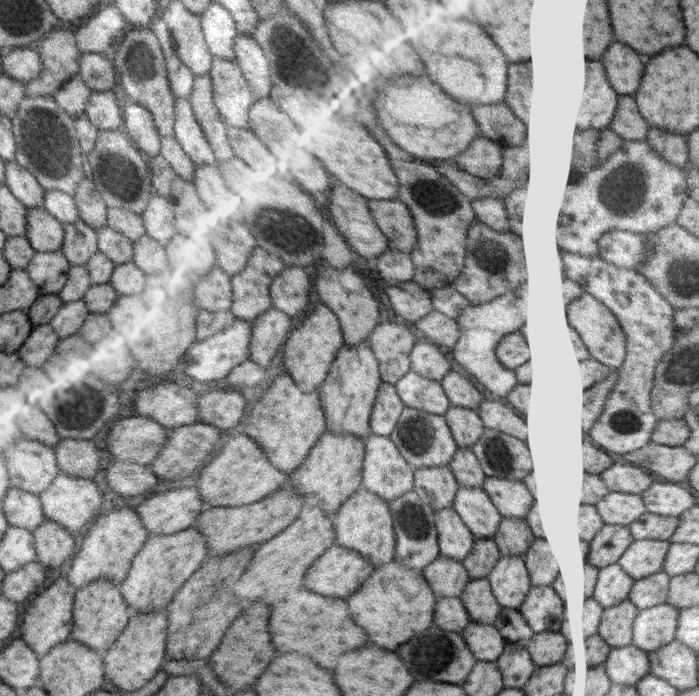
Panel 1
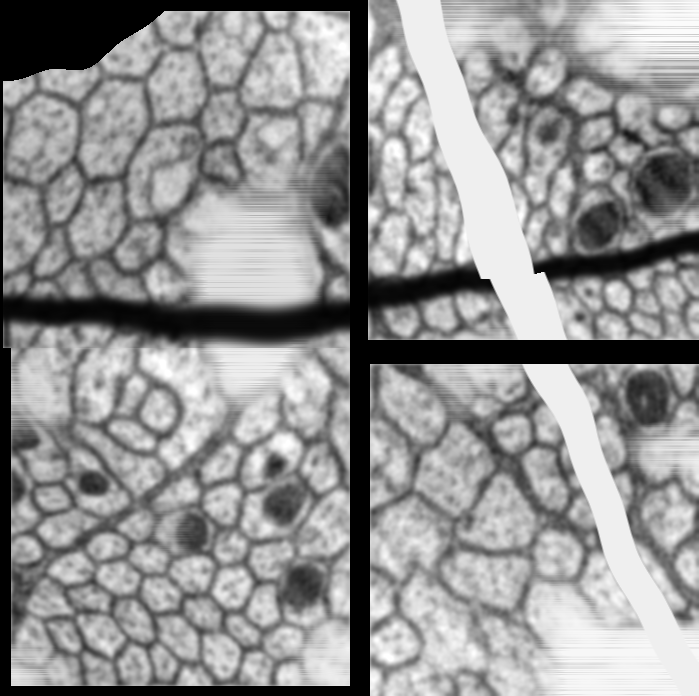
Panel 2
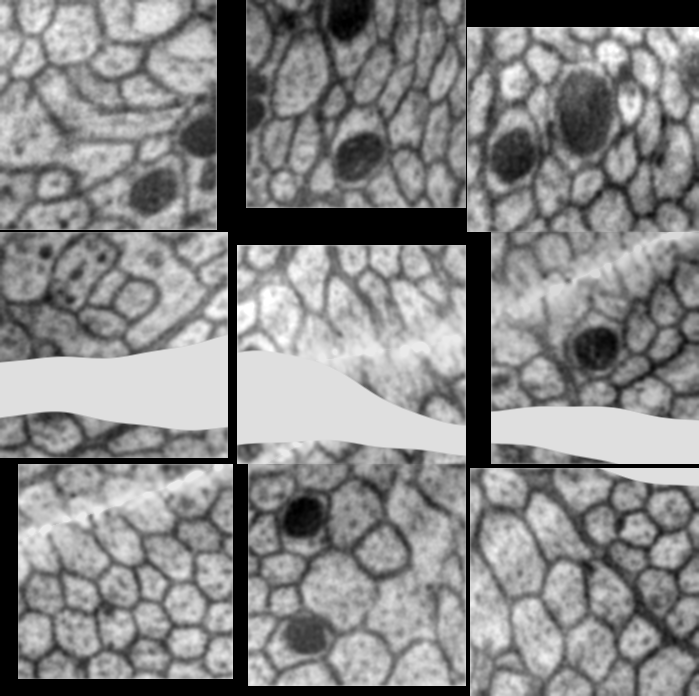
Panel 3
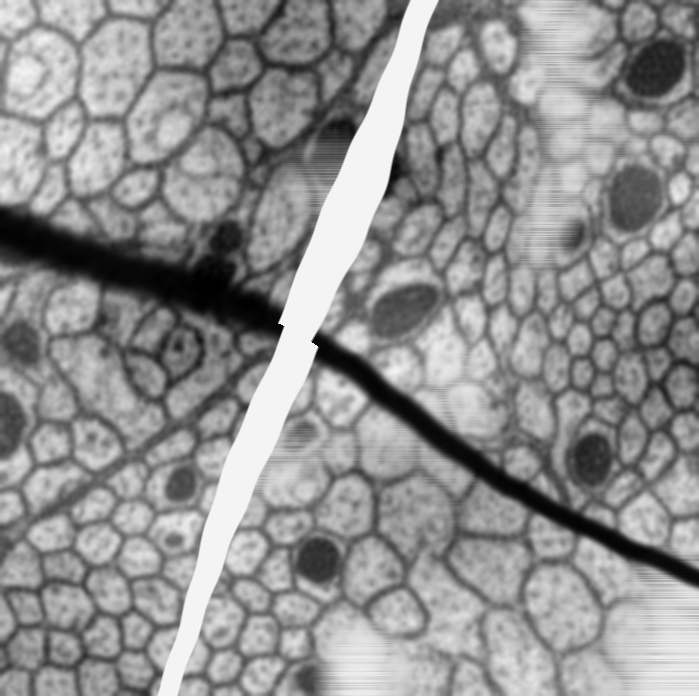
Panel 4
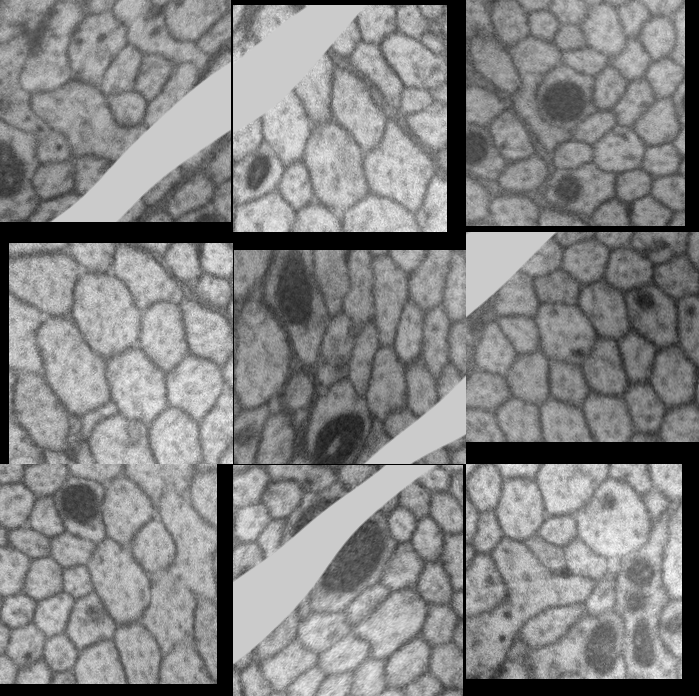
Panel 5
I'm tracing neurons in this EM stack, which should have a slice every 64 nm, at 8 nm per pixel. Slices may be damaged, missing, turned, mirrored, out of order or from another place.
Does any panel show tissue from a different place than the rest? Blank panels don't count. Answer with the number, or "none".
none

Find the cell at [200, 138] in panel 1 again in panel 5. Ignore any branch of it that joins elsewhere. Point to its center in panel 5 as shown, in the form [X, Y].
[409, 344]

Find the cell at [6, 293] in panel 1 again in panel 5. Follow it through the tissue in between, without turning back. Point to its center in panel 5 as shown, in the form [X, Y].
[454, 671]

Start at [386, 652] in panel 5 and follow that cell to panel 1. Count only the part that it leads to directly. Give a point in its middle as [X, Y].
[45, 232]

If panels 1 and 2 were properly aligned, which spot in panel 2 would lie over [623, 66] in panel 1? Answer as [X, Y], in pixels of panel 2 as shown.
[65, 190]

